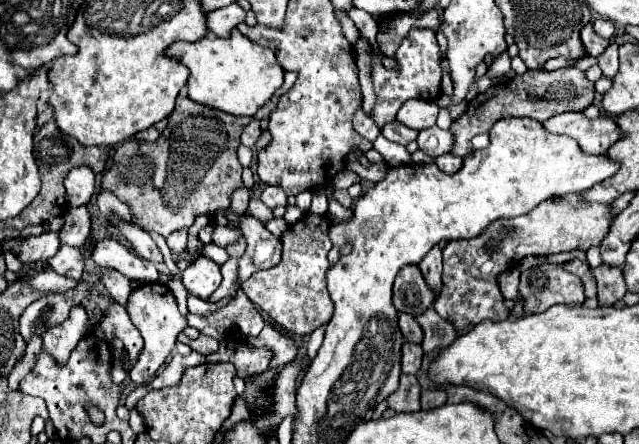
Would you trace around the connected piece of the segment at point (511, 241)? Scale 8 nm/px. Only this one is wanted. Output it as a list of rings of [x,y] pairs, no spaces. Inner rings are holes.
[[[582,193],[574,195],[562,195],[556,199],[548,199],[540,203],[536,209],[532,209],[526,215],[520,217],[502,217],[500,221],[492,221],[480,237],[464,239],[464,241],[450,241],[442,251],[444,251],[444,271],[442,271],[442,291],[438,299],[434,301],[436,313],[450,321],[456,327],[458,335],[468,333],[474,325],[478,325],[484,319],[490,321],[504,321],[508,317],[508,309],[502,303],[502,293],[498,289],[498,275],[510,267],[516,267],[520,259],[526,255],[552,255],[552,253],[564,253],[564,251],[588,251],[590,247],[598,247],[602,243],[602,237],[608,235],[610,223],[612,223],[612,205],[600,205],[600,203],[590,203],[584,199]]]

